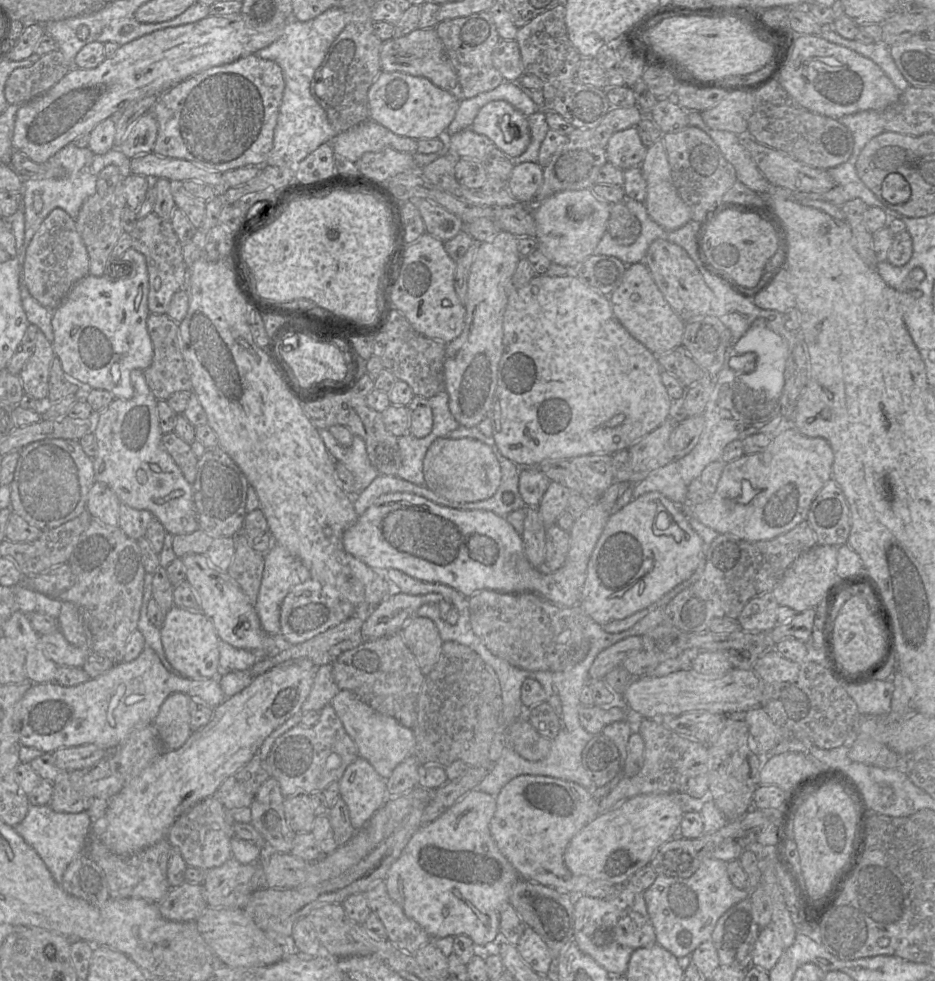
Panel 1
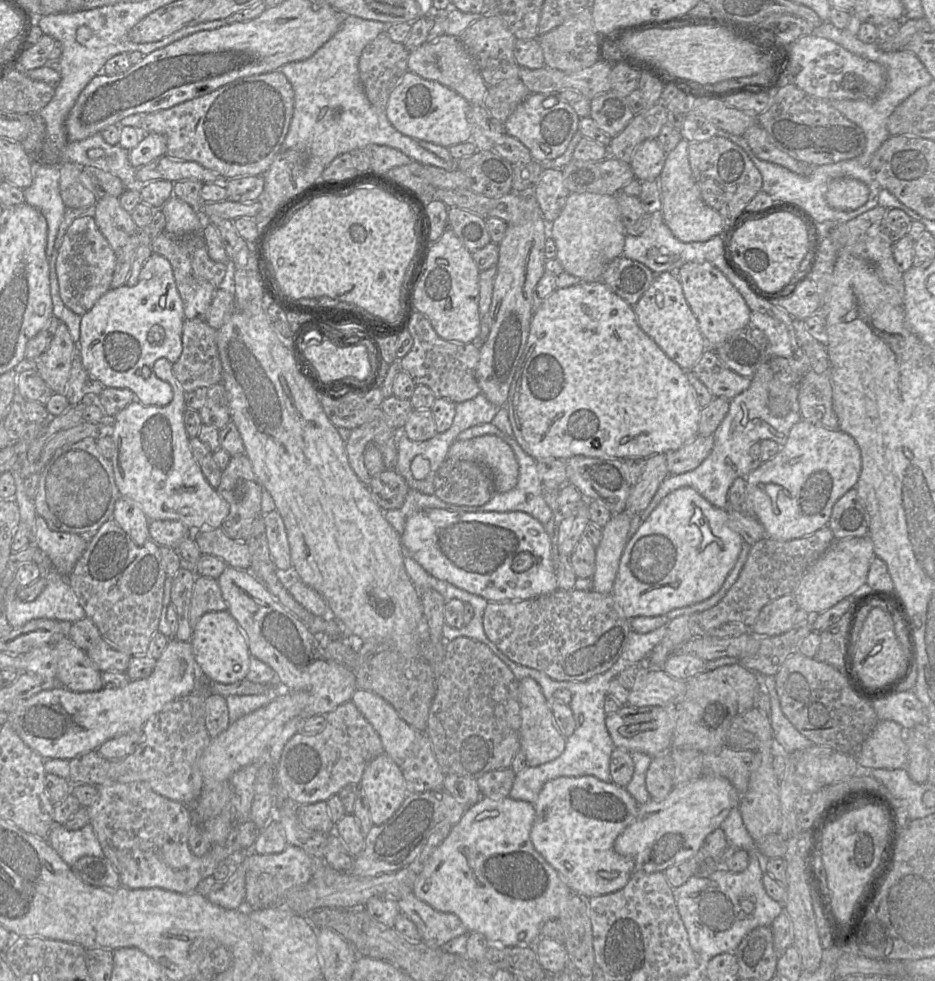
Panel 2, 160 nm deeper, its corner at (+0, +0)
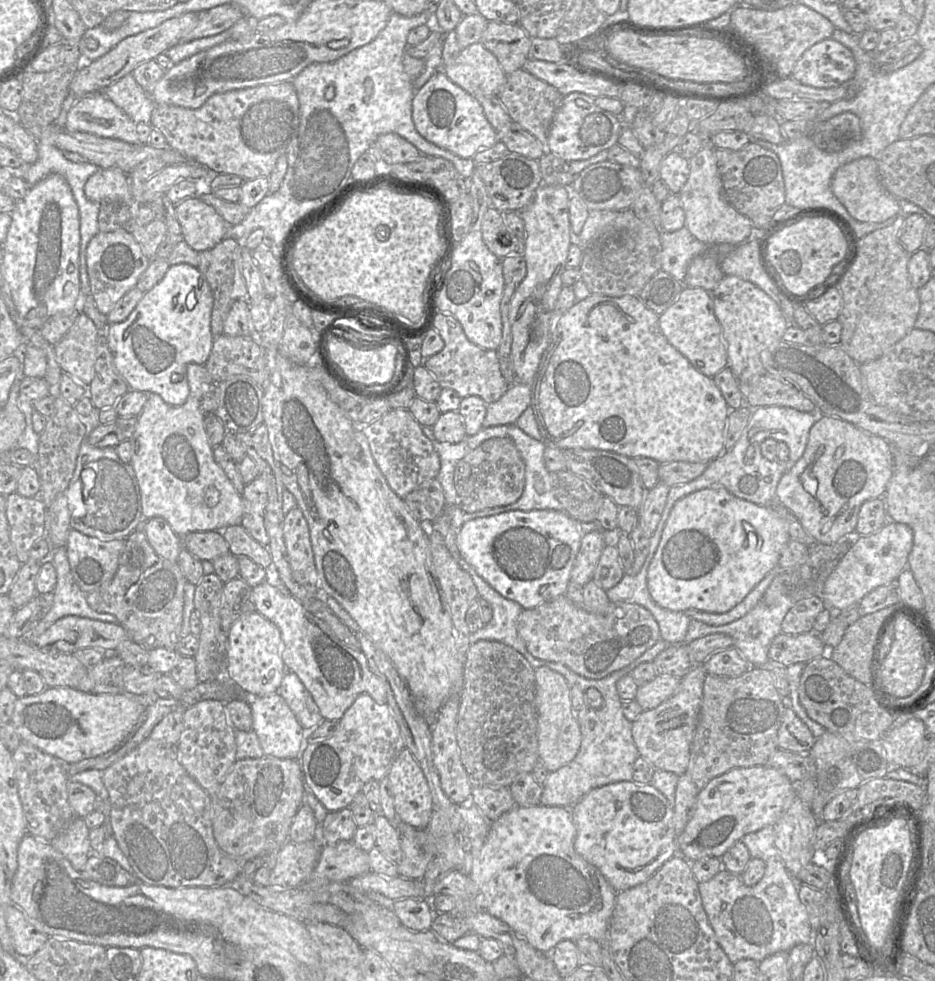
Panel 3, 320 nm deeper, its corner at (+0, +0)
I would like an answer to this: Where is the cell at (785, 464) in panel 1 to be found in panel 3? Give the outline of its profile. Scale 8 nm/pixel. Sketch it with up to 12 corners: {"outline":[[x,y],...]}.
{"outline":[[818,415],[776,502],[819,543],[856,534],[891,444]]}

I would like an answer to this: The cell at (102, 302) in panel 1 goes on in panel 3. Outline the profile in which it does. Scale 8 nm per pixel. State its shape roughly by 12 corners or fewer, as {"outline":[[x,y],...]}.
{"outline":[[170,265],[104,332],[131,390],[178,406],[204,365],[214,297]]}

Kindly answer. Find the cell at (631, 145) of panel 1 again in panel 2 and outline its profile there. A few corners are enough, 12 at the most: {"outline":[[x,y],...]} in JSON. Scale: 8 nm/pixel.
{"outline":[[655,139],[635,148],[629,165],[638,180],[657,180],[667,153]]}

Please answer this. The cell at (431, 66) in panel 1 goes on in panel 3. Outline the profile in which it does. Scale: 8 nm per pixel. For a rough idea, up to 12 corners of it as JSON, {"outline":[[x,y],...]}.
{"outline":[[480,42],[441,70],[476,99],[499,98],[507,80]]}

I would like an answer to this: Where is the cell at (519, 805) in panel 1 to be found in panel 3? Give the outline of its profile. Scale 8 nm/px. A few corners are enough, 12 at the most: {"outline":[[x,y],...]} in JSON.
{"outline":[[649,784],[594,788],[574,848],[616,892],[678,855],[672,803]]}

